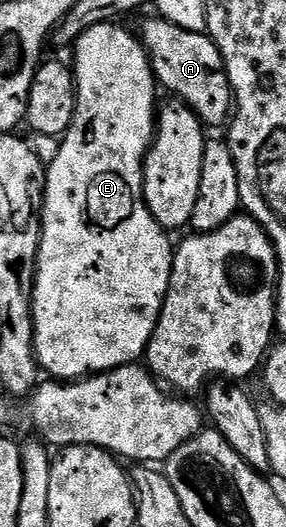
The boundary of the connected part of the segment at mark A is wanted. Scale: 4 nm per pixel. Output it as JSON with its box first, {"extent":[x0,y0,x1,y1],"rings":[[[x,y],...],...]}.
{"extent":[140,18,232,128],"rings":[[[153,18],[143,21],[140,38],[155,80],[178,98],[175,100],[195,111],[207,128],[218,127],[222,122],[223,126],[232,115],[232,96],[220,49],[201,31],[180,29],[180,25],[172,25],[167,19]]]}

